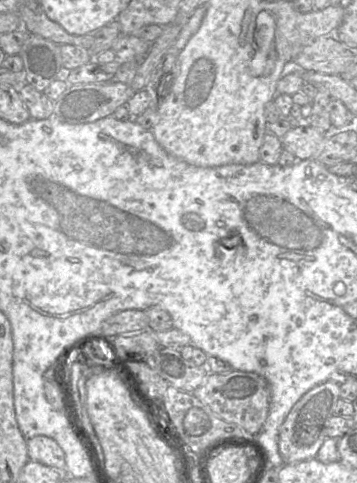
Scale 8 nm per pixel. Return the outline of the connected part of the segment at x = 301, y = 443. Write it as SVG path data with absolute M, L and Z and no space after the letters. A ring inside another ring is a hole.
M335 381L321 383L307 393L292 407L279 430L279 452L285 464L297 463L316 457L326 436L326 426L334 415L334 406L340 399L340 384Z

